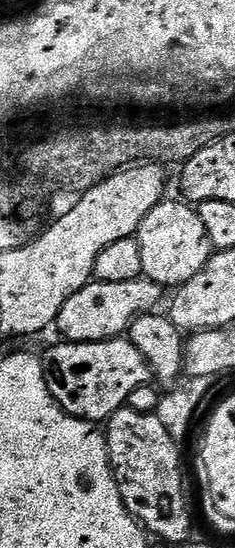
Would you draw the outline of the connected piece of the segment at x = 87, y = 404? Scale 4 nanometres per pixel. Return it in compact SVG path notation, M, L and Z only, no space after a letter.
M128 338L108 339L98 343L57 341L46 355L40 356L47 389L61 410L76 419L88 419L97 425L108 421L114 413L128 404L135 389L146 386L151 374L147 360Z

